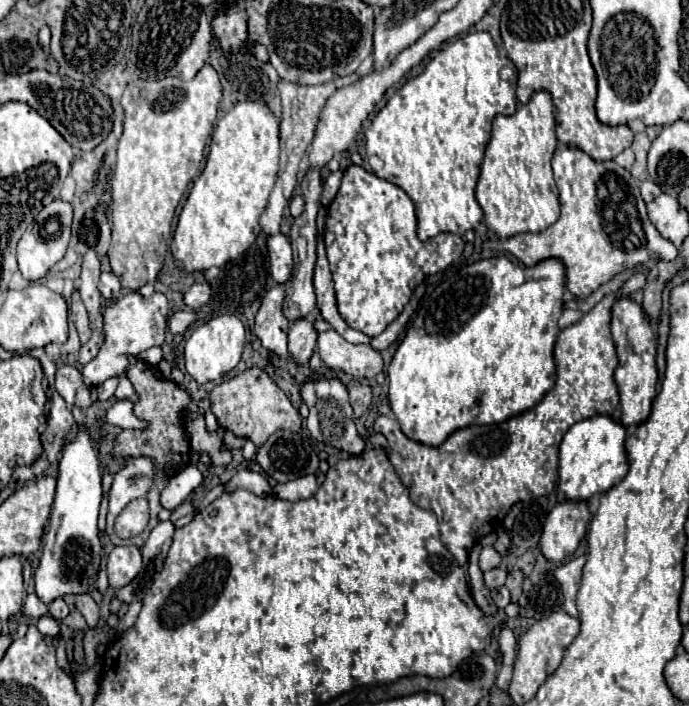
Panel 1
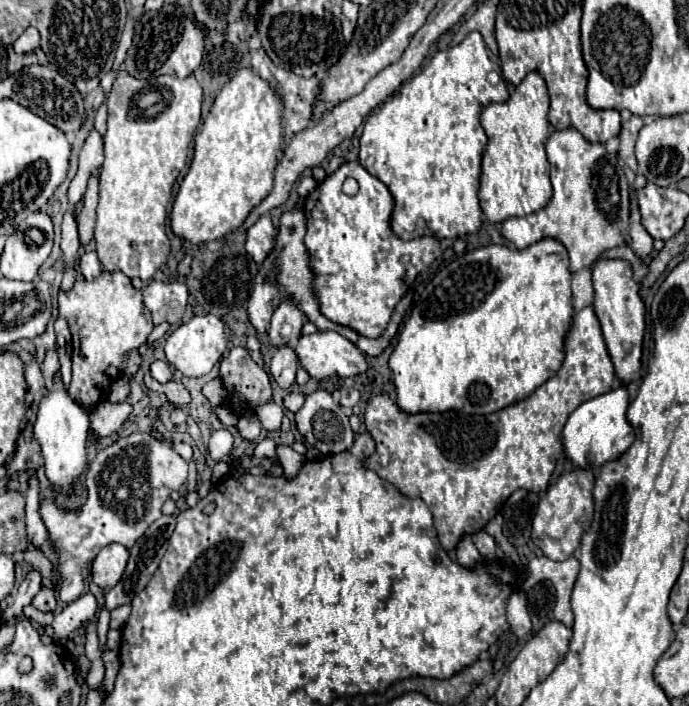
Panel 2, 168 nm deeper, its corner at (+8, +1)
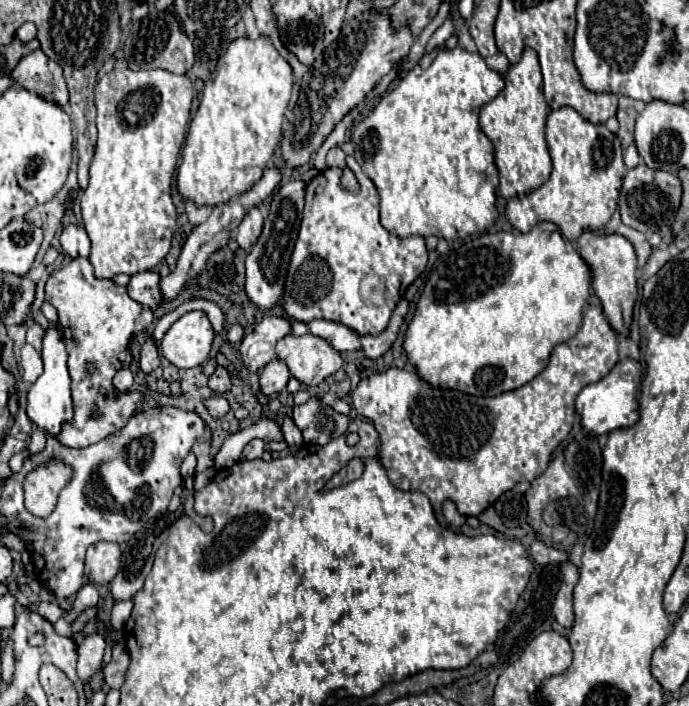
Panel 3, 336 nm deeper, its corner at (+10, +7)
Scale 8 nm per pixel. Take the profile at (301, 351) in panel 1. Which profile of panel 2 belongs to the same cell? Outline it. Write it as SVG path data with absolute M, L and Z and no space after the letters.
M279 346L271 358L271 376L281 388L291 388L295 384L295 370L299 358L291 346Z

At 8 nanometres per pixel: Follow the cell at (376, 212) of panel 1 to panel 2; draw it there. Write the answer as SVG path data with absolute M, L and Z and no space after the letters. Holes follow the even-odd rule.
M345 162L337 172L325 178L311 196L305 198L305 216L307 216L307 236L305 246L311 254L311 268L315 272L315 292L319 296L321 312L347 328L353 328L361 336L377 338L383 334L397 302L407 292L411 282L417 278L419 272L425 272L441 254L443 248L437 238L421 236L413 240L401 240L391 230L391 214L395 208L395 200L387 186L377 178L371 176L359 162ZM345 178L355 178L359 184L359 192L355 196L347 196L341 188Z

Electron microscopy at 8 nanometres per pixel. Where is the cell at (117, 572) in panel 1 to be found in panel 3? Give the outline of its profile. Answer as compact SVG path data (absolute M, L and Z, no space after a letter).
M113 542L89 546L85 558L85 576L93 584L109 584L121 566L121 548Z

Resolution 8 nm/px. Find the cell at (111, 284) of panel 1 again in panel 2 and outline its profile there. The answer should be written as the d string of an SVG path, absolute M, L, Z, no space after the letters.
M85 252L79 260L79 268L87 280L99 278L99 274L101 274L101 264L99 264L99 258L95 252Z

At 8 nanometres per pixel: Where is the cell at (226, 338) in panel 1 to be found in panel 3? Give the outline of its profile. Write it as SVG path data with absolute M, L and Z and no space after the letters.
M205 312L183 314L163 336L159 350L177 368L201 366L213 346L213 328Z

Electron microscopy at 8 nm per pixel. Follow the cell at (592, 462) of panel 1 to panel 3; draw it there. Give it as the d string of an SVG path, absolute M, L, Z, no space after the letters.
M623 358L615 364L615 368L601 378L599 382L587 384L577 396L577 412L581 414L581 424L589 434L607 434L617 428L633 426L639 420L637 408L637 388L641 382L641 364L633 358Z

